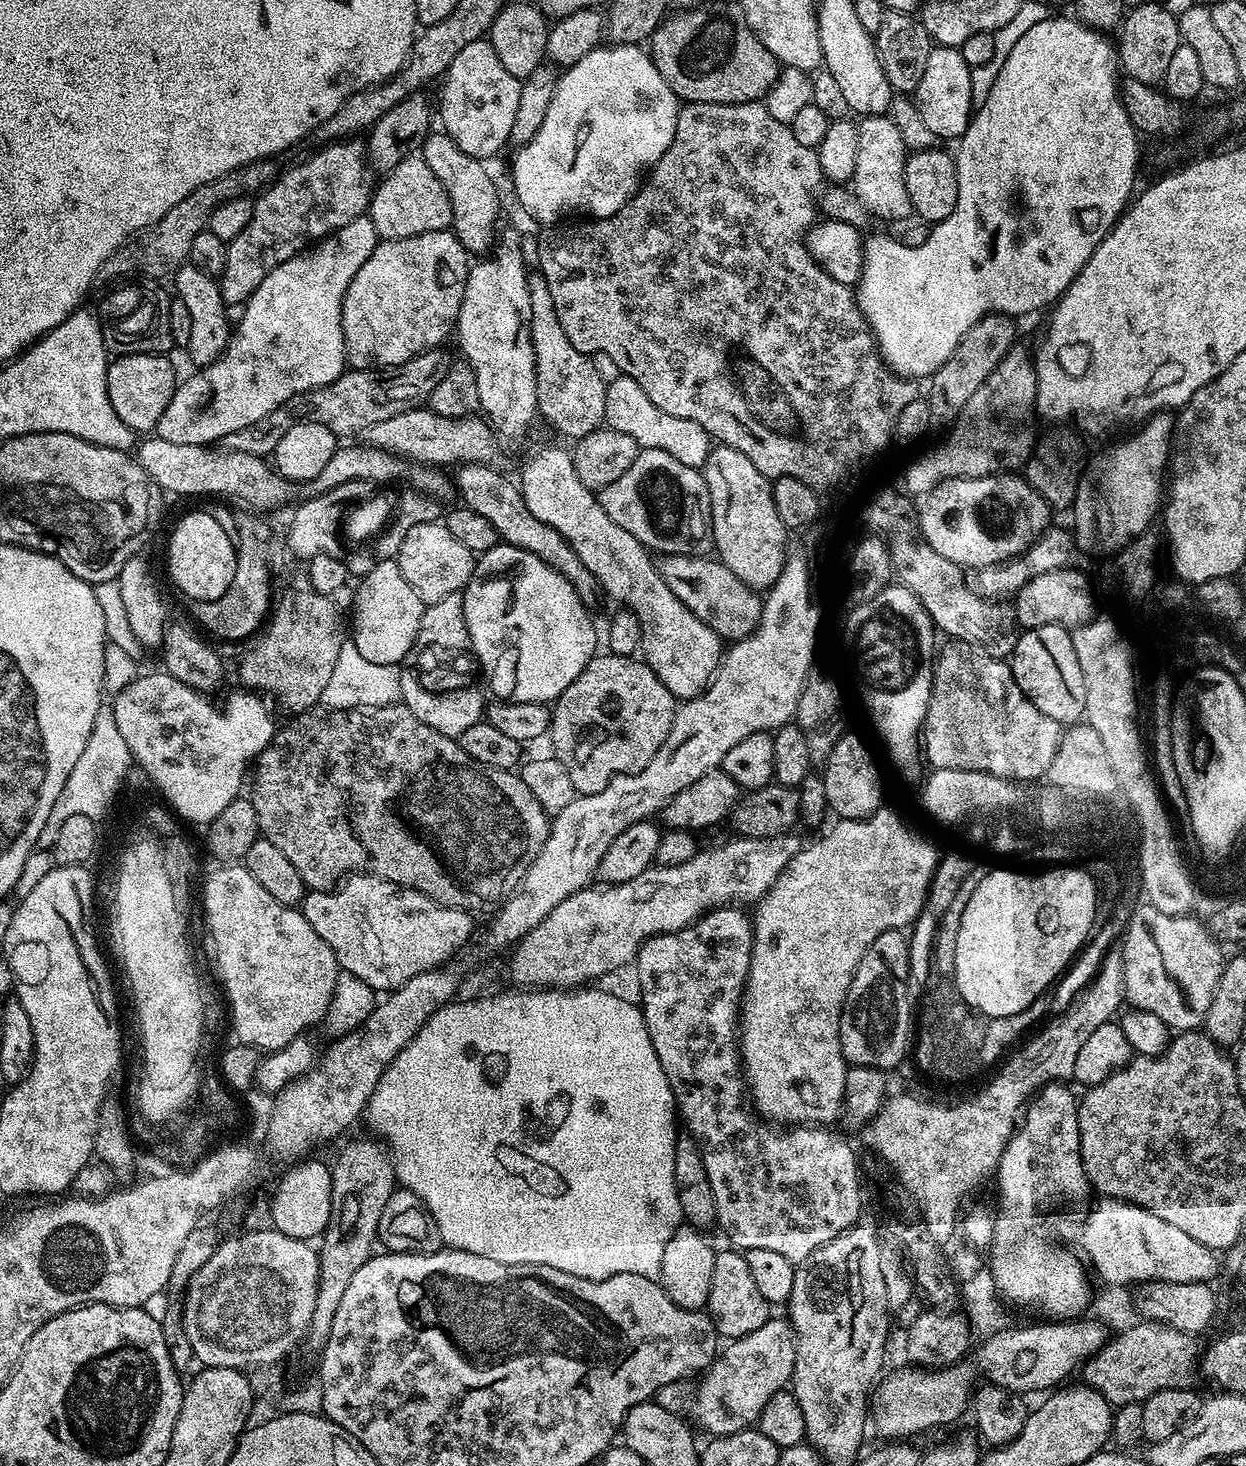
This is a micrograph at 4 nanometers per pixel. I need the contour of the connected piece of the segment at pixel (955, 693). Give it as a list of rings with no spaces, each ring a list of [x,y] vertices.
[[[952,640],[939,649],[932,665],[932,693],[922,729],[922,756],[932,768],[978,770],[1017,782],[1029,782],[1039,776],[1041,779],[1050,762],[1054,762],[1061,735],[1062,725],[1054,718],[1046,718],[1046,714],[1026,698],[1014,678],[1011,663],[964,640]]]

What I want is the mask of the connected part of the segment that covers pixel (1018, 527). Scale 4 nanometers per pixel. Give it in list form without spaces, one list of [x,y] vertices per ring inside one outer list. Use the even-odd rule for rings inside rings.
[[[997,472],[994,476],[982,478],[947,480],[923,497],[918,508],[920,529],[926,542],[930,542],[930,547],[938,550],[942,558],[950,558],[950,562],[959,564],[965,570],[979,570],[995,564],[1005,564],[1006,561],[1027,552],[1029,546],[1043,532],[1048,531],[1050,527],[1048,519],[1052,515],[1054,515],[1053,509],[1044,501],[1042,494],[1038,494],[1038,490],[1028,485],[1023,475],[1012,472]]]

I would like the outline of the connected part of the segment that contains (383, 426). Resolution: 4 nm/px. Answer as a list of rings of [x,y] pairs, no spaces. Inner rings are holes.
[[[427,406],[411,408],[402,414],[394,414],[394,418],[374,422],[374,426],[362,433],[362,440],[369,449],[403,458],[408,462],[417,460],[420,464],[428,464],[424,466],[444,466],[440,464],[450,463],[452,466],[492,464],[498,447],[496,433],[492,431],[487,419],[476,414],[446,418]]]

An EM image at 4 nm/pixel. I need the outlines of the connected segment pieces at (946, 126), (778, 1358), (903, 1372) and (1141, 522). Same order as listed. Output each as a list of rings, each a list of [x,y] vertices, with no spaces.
[[[933,47],[926,68],[922,73],[922,80],[918,83],[914,93],[914,103],[918,114],[922,114],[922,122],[942,142],[959,141],[968,128],[974,115],[972,91],[970,90],[970,74],[966,58],[962,58],[959,47]]]
[[[769,1318],[754,1330],[754,1334],[733,1340],[727,1347],[713,1360],[712,1367],[703,1373],[695,1389],[696,1420],[708,1431],[709,1437],[734,1434],[753,1427],[759,1421],[766,1402],[770,1402],[774,1394],[785,1391],[794,1374],[796,1331],[787,1319]]]
[[[957,1362],[931,1370],[920,1366],[907,1366],[908,1368],[900,1368],[897,1372],[890,1373],[888,1377],[885,1375],[879,1381],[870,1404],[870,1420],[873,1425],[876,1423],[877,1434],[888,1436],[884,1438],[892,1440],[916,1438],[912,1436],[919,1432],[944,1428],[947,1424],[954,1423],[967,1408],[969,1411],[974,1385],[977,1383],[976,1368],[968,1363]]]
[[[1168,410],[1155,412],[1135,431],[1120,439],[1112,442],[1117,444],[1110,445],[1092,465],[1089,463],[1083,469],[1076,498],[1070,505],[1071,531],[1079,547],[1081,544],[1084,548],[1109,553],[1119,550],[1136,537],[1145,535],[1151,529],[1148,527],[1152,519],[1155,516],[1157,519],[1161,511],[1166,496],[1170,453],[1174,447],[1173,413]]]

